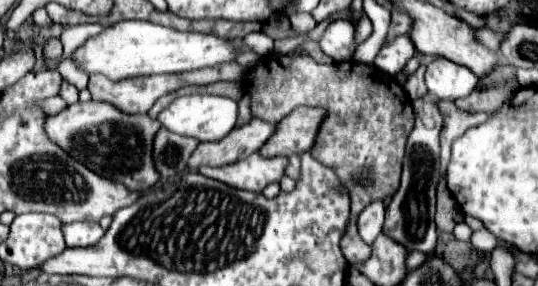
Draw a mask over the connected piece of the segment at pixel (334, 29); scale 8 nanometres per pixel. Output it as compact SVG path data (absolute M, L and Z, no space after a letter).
M332 20L326 28L326 32L318 40L324 54L328 54L332 60L352 60L354 52L354 24L348 20Z

